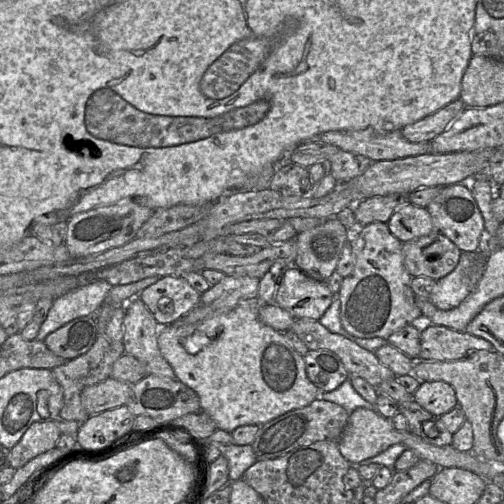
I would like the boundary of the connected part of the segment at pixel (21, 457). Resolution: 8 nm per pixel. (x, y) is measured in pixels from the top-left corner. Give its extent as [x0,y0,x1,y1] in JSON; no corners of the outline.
[10,421,61,469]

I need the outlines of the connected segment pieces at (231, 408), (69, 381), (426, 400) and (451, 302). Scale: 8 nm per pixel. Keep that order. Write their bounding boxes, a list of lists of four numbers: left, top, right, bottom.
[[158,300,321,433],[51,333,125,423],[413,381,458,417],[430,252,484,310]]

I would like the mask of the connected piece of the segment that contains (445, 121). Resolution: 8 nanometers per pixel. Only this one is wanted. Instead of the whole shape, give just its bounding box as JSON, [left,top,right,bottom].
[401,99,465,143]

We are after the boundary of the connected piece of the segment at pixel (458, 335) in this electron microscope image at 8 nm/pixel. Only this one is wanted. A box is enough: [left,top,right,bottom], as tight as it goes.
[419,322,493,361]

